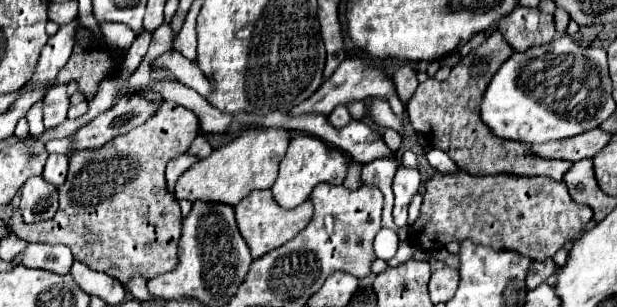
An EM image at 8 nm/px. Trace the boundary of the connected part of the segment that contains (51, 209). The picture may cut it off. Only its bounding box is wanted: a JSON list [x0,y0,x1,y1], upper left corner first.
[19,177,57,223]

